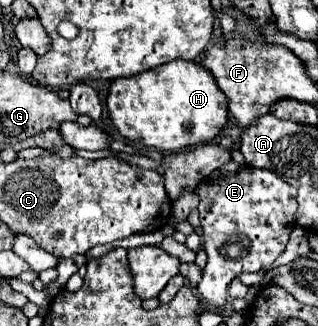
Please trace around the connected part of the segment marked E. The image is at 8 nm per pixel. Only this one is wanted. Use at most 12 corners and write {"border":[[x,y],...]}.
{"border":[[231,161],[205,177],[207,265],[223,309],[241,271],[267,269],[295,227],[297,189]]}

